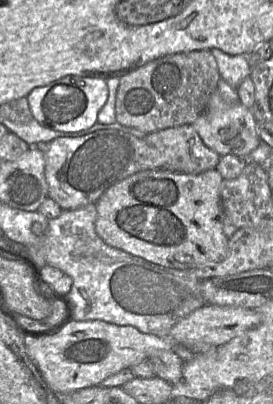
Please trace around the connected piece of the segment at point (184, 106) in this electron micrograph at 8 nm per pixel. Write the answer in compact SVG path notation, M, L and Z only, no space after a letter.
M195 50L163 56L120 75L116 94L116 122L146 134L192 124L206 109L212 93L218 88L220 72L210 50Z

